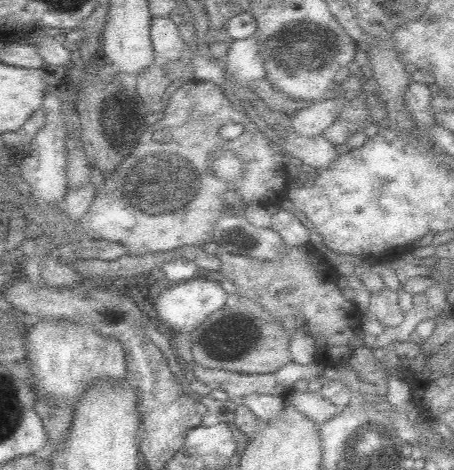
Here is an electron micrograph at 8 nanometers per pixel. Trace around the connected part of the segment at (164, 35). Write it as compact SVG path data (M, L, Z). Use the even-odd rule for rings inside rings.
M153 17L151 19L151 41L155 55L161 63L179 61L185 49L185 41L179 35L181 17Z

